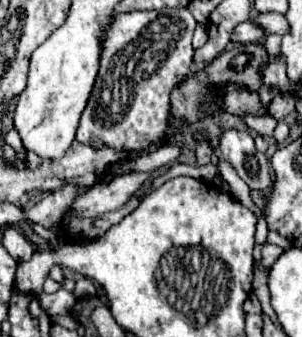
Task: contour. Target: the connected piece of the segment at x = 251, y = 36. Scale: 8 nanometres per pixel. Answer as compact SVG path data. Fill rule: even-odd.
M243 22L241 26L237 26L233 32L231 32L231 42L233 44L251 44L251 42L257 42L261 38L261 30L257 26L253 26L251 22Z

